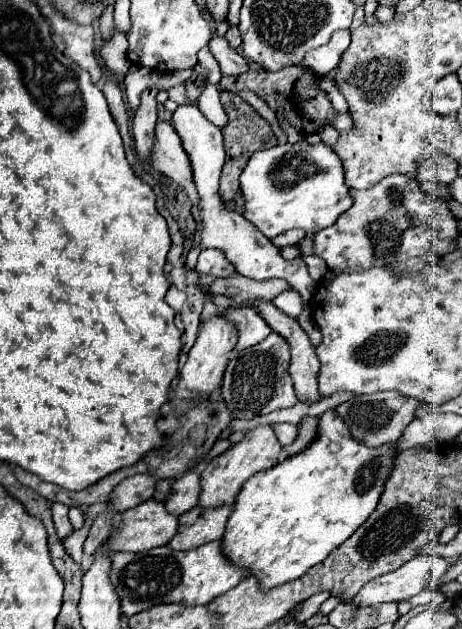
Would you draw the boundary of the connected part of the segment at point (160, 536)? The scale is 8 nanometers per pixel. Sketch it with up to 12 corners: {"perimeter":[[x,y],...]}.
{"perimeter":[[148,499],[120,515],[112,551],[168,545],[178,517]]}

